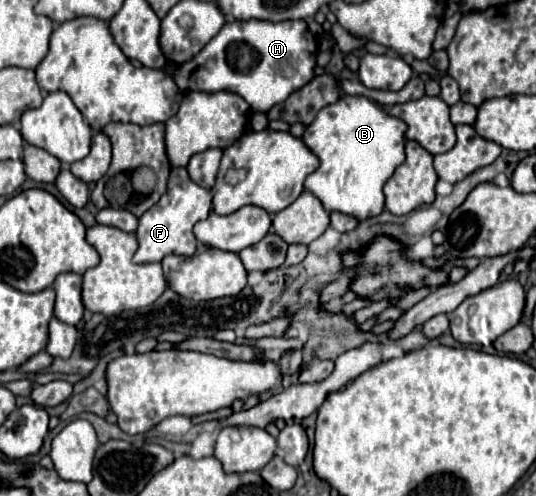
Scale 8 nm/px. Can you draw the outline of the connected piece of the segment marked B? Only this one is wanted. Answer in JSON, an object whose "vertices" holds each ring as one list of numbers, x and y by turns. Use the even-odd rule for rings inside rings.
{"vertices":[[343,94,335,104,321,108,313,128,307,126,303,134,303,142,321,160,319,168,305,180,307,190,321,200,327,212,339,210,359,220,377,216,383,212,383,184,405,160,405,132,407,124,391,116,379,102]]}

